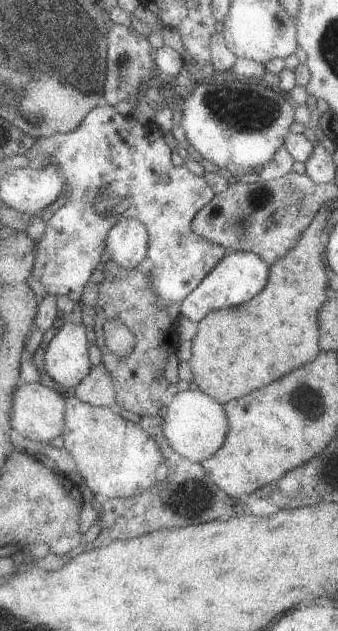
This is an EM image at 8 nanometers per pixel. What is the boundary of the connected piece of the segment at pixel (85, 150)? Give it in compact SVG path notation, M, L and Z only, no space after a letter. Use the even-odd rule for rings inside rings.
M101 103L96 109L93 109L91 113L79 125L77 130L69 133L55 133L50 137L40 137L36 142L36 145L29 150L27 156L29 160L33 161L35 158L39 158L39 162L44 164L44 167L48 165L56 165L61 173L61 178L65 179L65 186L68 193L64 196L69 196L69 198L63 198L58 206L47 215L47 228L44 236L44 240L38 243L38 255L36 256L36 261L34 264L34 274L33 277L43 284L47 293L53 293L56 295L67 295L75 299L75 302L81 303L81 298L85 294L85 286L93 281L97 275L101 272L102 267L99 262L103 258L103 252L107 250L107 239L109 236L109 231L121 221L125 219L139 219L144 222L150 232L150 251L148 252L148 263L145 266L149 271L154 274L153 287L152 289L158 294L158 305L162 307L171 306L175 302L183 302L189 294L191 294L199 285L212 273L212 270L225 258L230 252L226 246L222 244L210 241L208 238L198 235L196 231L193 230L192 224L197 213L206 205L209 204L217 196L215 190L209 186L207 182L207 175L197 176L196 172L191 172L183 166L175 166L173 164L173 142L165 135L165 133L154 124L141 124L137 122L135 118L129 115L123 116L121 112L117 112L117 108L111 105Z

